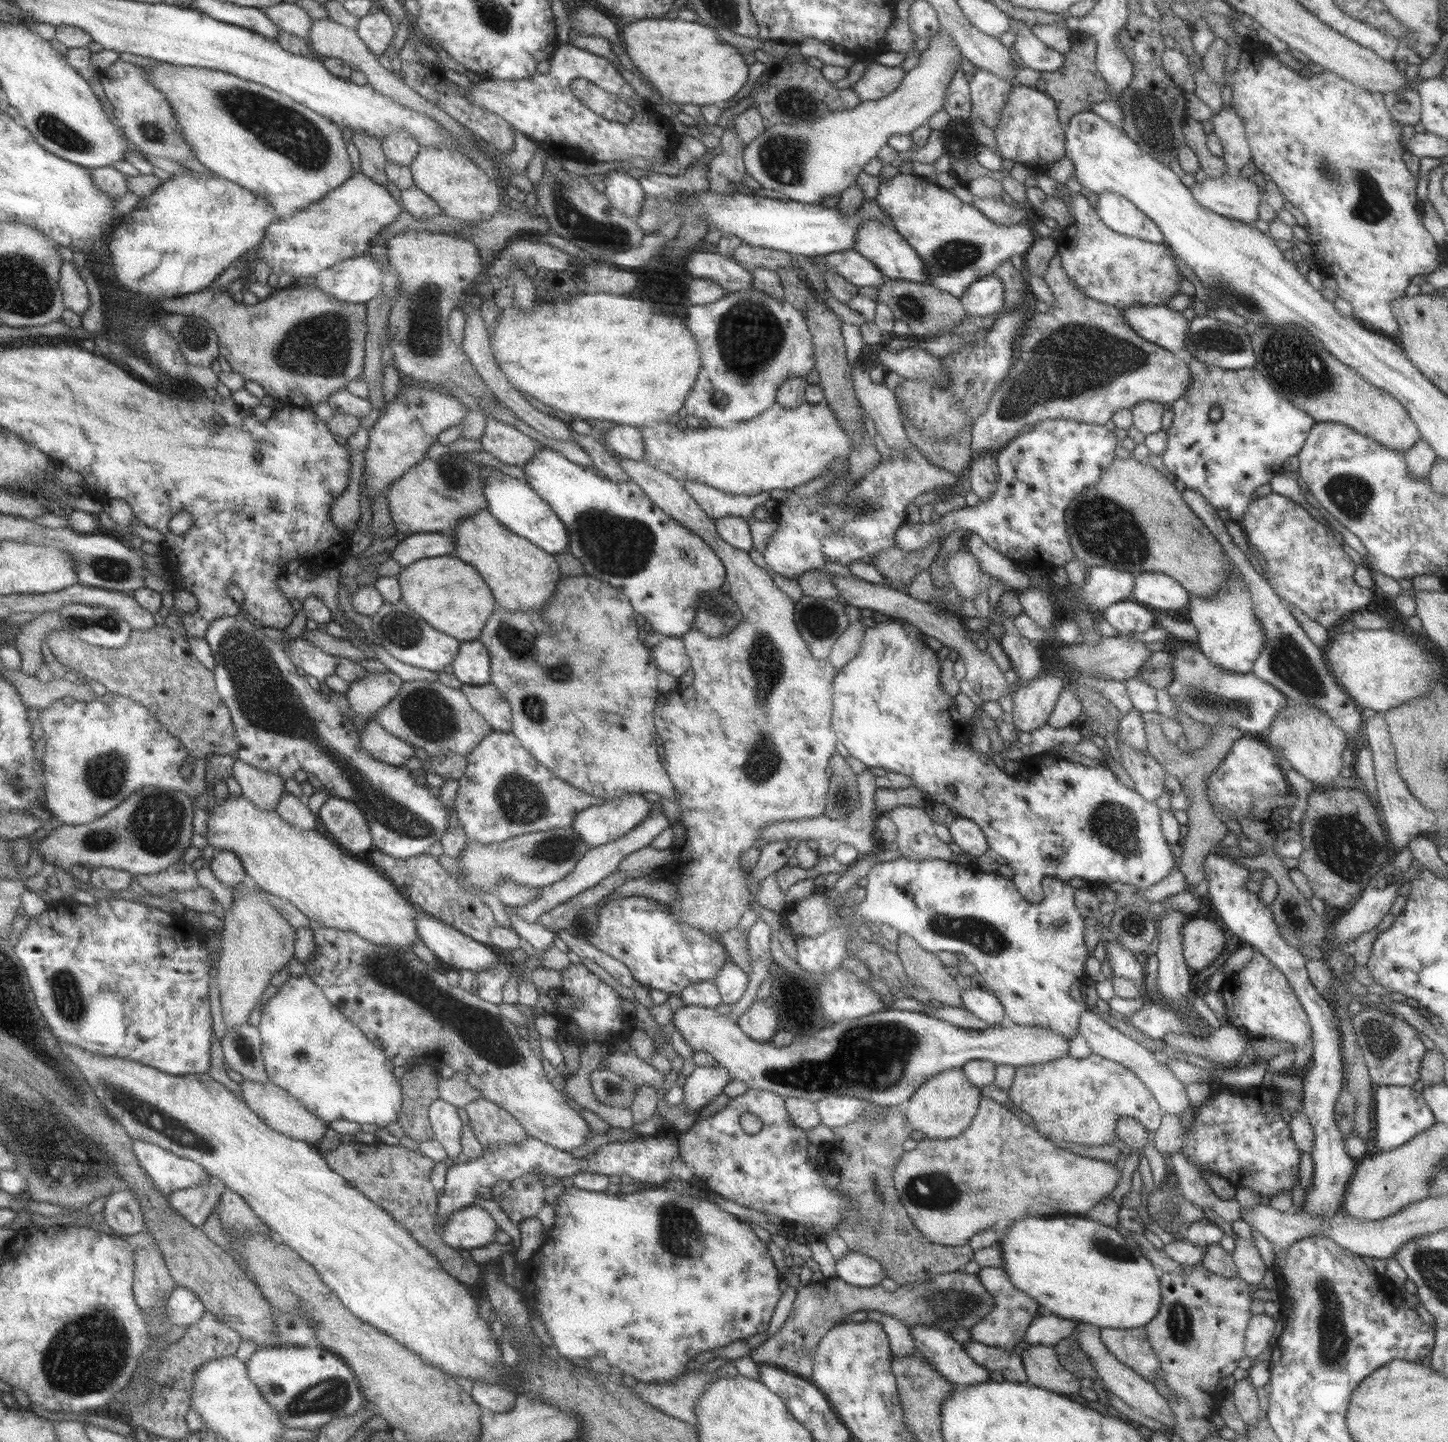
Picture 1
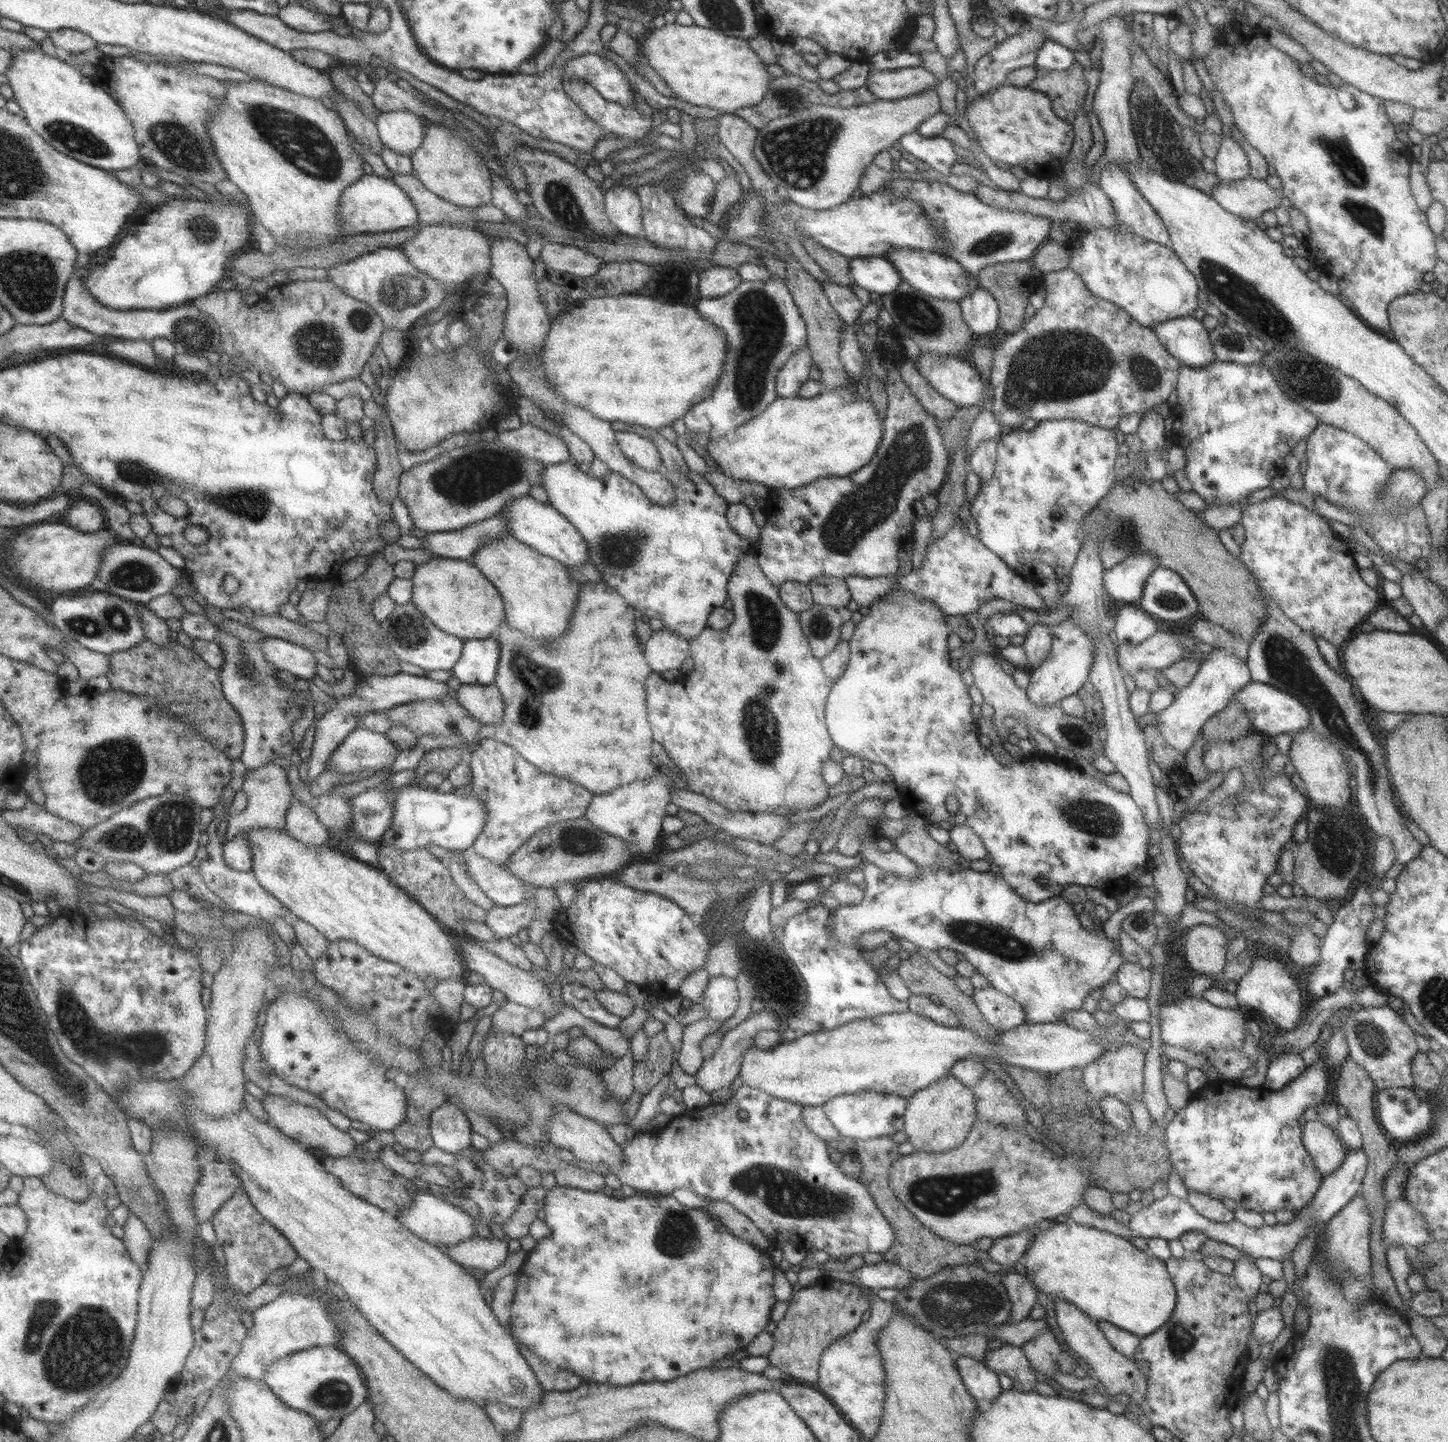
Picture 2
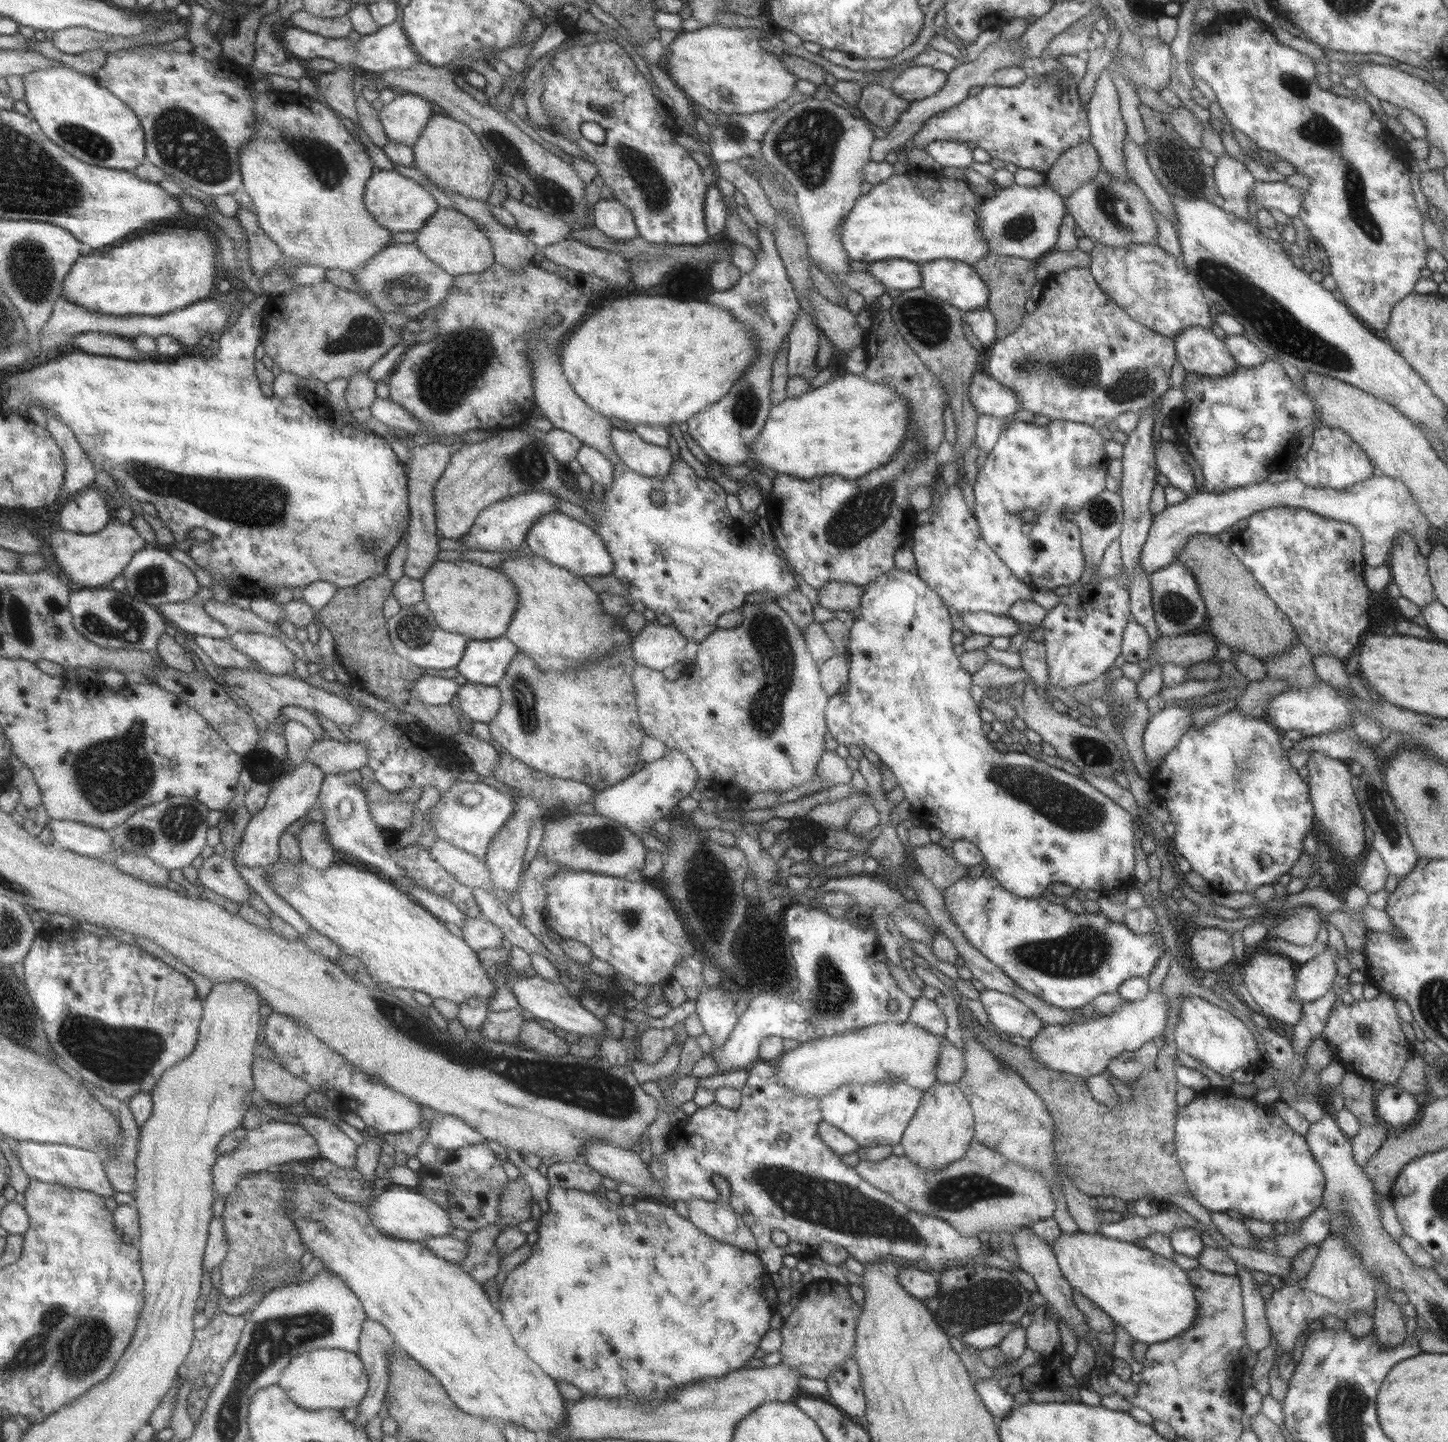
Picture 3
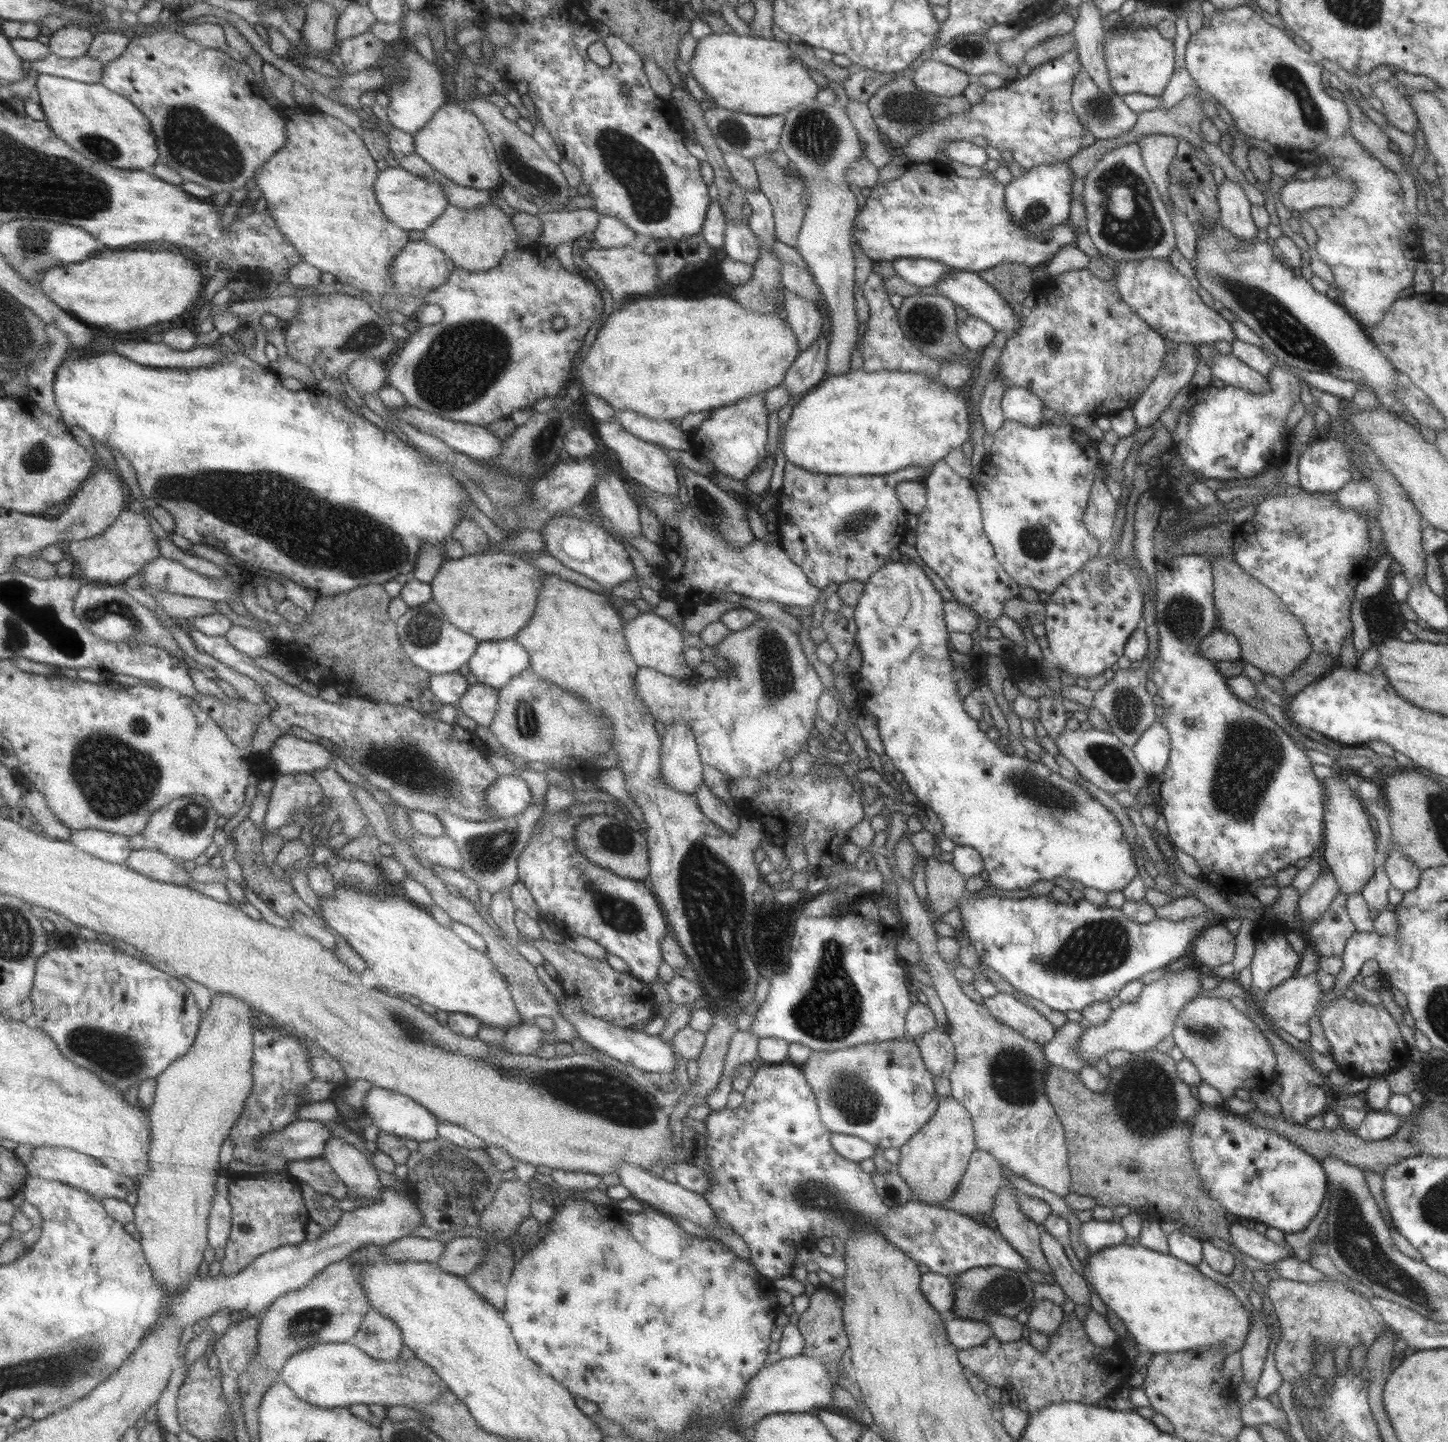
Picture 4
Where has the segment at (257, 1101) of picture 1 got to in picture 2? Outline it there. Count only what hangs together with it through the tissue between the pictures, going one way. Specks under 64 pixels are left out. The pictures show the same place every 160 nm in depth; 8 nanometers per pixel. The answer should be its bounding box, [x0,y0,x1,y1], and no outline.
[262,1094,357,1157]

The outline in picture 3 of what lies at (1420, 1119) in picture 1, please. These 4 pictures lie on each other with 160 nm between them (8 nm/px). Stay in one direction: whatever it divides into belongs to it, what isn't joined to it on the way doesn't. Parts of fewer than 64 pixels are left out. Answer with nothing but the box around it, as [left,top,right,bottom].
[1374,1085,1419,1130]

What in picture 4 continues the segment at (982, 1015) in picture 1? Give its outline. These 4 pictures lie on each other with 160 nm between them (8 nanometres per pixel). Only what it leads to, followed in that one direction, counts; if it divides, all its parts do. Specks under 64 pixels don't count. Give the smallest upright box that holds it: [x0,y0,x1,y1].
[983,992,1053,1045]

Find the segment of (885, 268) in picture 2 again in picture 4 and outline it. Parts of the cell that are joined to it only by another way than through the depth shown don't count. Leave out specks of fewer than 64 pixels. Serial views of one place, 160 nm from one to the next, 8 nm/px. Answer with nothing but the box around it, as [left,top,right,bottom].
[891,256,951,286]

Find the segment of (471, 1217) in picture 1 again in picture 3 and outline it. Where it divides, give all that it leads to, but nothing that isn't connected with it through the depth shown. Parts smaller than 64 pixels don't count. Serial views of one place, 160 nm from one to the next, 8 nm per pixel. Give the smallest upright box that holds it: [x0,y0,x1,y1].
[367,1184,455,1242]

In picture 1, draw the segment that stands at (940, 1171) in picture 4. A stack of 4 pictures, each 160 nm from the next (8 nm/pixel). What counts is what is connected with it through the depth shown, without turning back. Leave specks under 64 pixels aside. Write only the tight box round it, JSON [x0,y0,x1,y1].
[903,1069,980,1139]

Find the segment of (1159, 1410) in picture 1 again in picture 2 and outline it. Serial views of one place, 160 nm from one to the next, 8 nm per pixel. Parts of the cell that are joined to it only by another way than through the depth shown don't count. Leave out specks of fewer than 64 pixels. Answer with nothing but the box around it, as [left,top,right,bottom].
[1052,1300,1148,1408]

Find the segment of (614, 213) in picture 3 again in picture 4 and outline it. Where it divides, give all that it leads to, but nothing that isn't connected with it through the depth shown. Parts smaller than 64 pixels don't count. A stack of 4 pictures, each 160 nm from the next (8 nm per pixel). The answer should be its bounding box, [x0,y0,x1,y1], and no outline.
[592,214,636,247]

